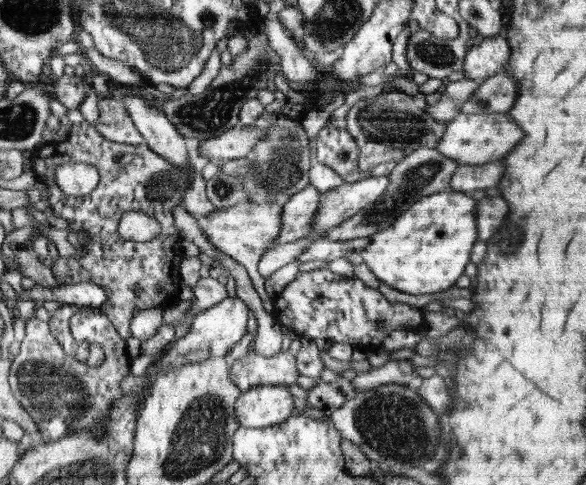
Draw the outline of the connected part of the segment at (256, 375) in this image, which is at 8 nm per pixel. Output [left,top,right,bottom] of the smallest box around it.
[229,350,299,391]

